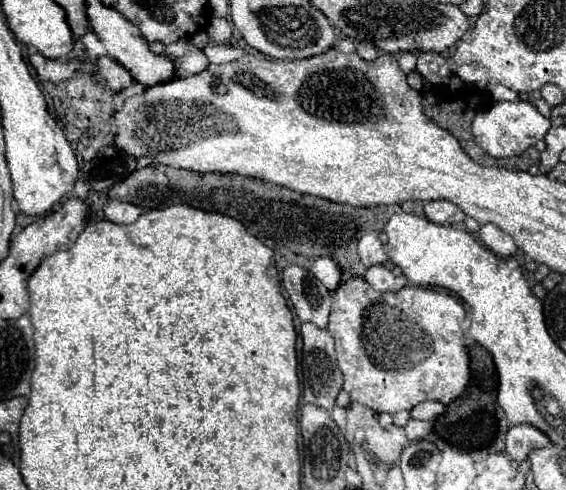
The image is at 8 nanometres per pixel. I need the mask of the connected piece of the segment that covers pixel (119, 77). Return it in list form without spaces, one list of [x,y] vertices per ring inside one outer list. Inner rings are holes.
[[[100,58],[98,62],[100,62],[100,76],[98,78],[104,78],[108,88],[122,90],[122,88],[126,88],[132,82],[128,72],[122,66],[118,66],[116,62],[112,62],[108,58]]]

